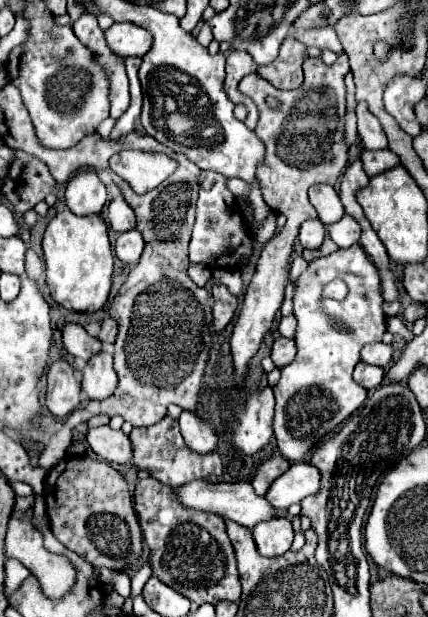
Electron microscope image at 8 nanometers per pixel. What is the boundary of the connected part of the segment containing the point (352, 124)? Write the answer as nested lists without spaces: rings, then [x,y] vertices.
[[[352,73],[346,75],[346,87],[348,87],[348,113],[346,113],[346,143],[354,145],[356,141],[356,97],[354,97],[354,81]]]

